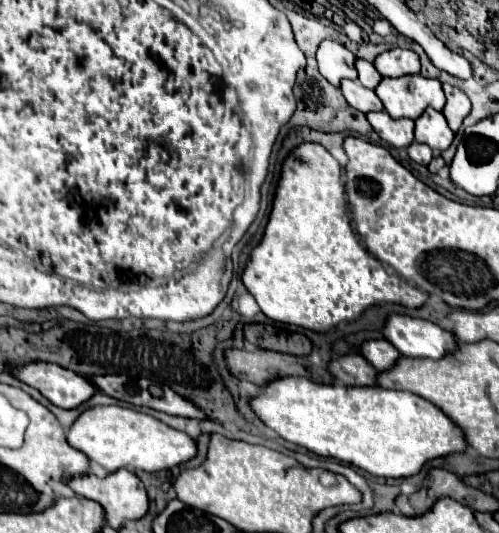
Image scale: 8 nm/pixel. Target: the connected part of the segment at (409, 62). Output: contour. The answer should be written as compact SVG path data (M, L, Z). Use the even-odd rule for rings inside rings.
M400 47L380 53L374 59L374 65L378 67L378 73L382 77L402 77L402 75L420 73L418 55L410 49L400 49Z

